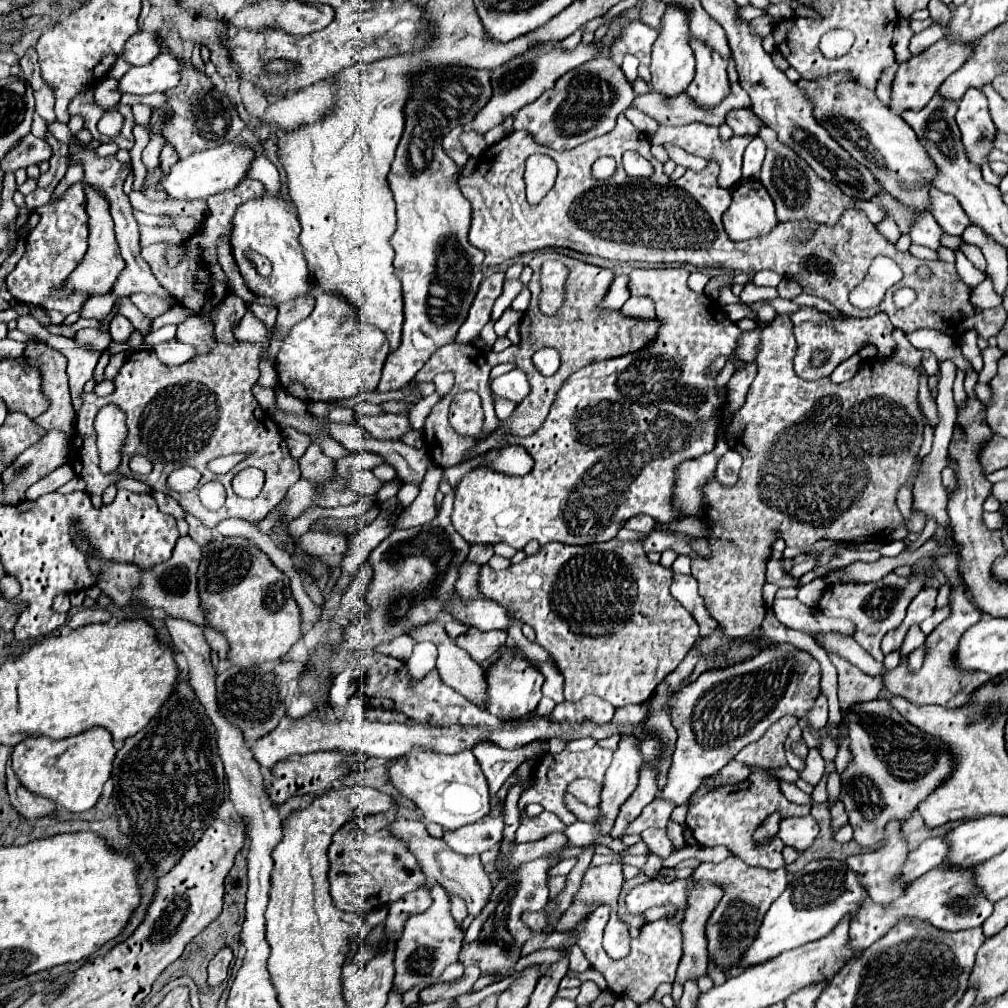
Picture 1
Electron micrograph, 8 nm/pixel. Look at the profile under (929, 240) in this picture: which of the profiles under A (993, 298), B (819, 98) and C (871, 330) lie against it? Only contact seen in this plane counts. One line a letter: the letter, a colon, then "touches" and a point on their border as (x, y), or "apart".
A: apart
B: touches (922, 213)
C: apart

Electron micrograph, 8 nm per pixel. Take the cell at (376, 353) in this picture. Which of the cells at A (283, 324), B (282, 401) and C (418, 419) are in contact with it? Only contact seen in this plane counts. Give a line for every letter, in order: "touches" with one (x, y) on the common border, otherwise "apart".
A: touches (294, 324)
B: touches (292, 395)
C: apart

